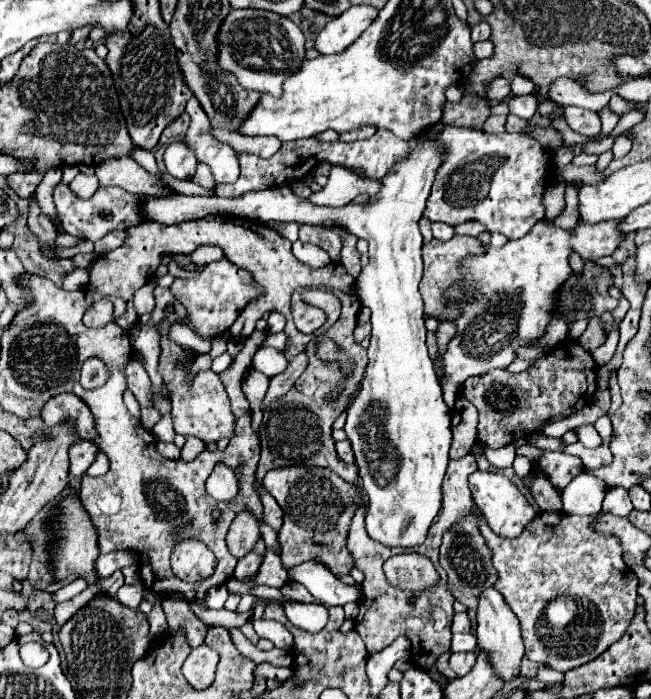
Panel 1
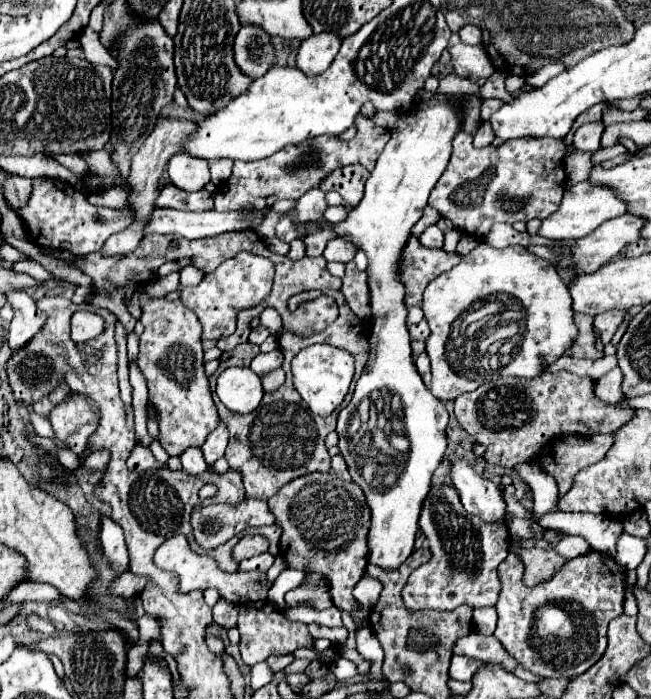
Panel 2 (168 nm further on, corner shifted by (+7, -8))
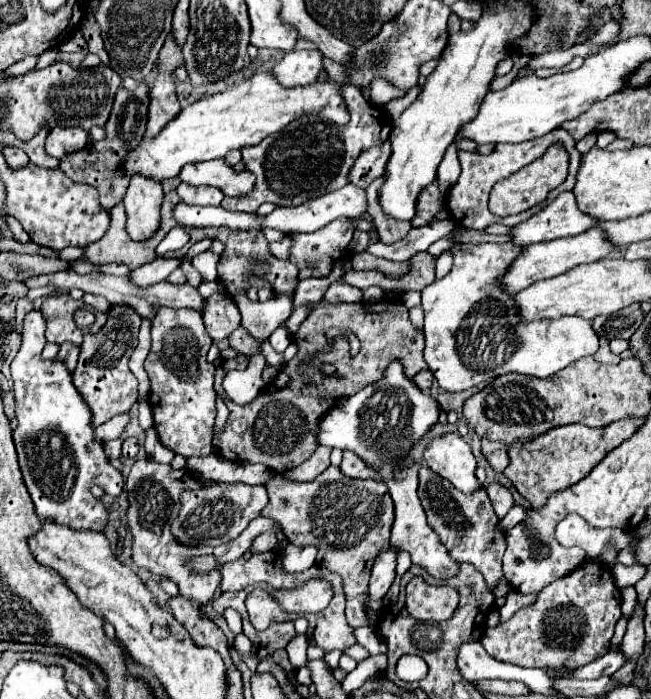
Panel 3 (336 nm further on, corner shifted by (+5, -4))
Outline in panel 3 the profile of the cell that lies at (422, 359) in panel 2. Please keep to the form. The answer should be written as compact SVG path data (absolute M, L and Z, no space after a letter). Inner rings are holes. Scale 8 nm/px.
M423 370L423 372L415 374L415 376L413 376L413 382L423 390L423 394L429 394L431 384L433 384L433 374L431 374L431 370Z

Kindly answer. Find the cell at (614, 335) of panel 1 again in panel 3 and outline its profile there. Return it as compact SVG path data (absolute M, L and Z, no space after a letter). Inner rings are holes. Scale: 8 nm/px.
M591 228L579 236L571 236L571 238L557 238L555 242L539 242L535 246L527 246L527 250L521 252L521 256L511 264L511 268L507 270L507 274L503 276L501 284L503 288L507 288L511 294L521 292L523 288L531 286L537 280L545 280L545 278L553 278L559 276L575 266L581 264L589 264L589 262L597 262L601 258L605 258L611 252L611 244L607 242L607 238L603 238L603 232L597 228Z

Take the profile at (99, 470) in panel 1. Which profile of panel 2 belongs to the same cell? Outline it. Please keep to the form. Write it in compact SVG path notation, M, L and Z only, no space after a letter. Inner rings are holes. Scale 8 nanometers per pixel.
M95 450L95 452L83 462L83 468L87 468L87 470L103 470L103 468L107 466L109 458L111 458L111 454L109 454L107 450Z

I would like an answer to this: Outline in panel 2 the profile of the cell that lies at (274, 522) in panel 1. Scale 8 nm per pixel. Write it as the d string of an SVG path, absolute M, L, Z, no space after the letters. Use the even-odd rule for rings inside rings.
M243 498L239 504L209 504L209 506L195 506L191 512L191 528L197 544L205 550L211 550L219 544L225 544L229 538L239 534L247 526L269 526L275 524L271 510L267 508L267 500L259 498Z

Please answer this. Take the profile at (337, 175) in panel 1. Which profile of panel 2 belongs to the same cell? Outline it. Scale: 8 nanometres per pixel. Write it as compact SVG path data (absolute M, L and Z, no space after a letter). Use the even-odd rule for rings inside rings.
M329 206L329 210L325 212L325 220L331 224L339 224L347 218L347 210L343 206Z

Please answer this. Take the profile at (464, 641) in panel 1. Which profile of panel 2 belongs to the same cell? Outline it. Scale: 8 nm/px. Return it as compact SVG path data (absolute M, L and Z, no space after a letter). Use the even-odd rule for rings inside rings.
M472 632L471 636L467 636L461 642L457 642L455 654L459 654L459 652L467 654L471 658L477 658L477 660L495 662L495 664L503 666L505 670L511 670L513 674L517 674L517 678L521 678L521 680L527 680L527 682L541 682L543 680L543 676L537 676L537 674L521 668L521 664L517 664L515 658L503 649L495 635L484 636L477 632Z

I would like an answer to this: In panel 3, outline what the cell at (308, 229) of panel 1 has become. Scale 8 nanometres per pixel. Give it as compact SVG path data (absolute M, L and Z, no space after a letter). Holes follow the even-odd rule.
M285 236L281 242L273 242L273 244L269 244L269 248L271 248L271 252L275 250L277 254L281 254L281 256L277 256L277 258L281 258L281 260L289 260L289 248L291 248L291 238L289 236Z

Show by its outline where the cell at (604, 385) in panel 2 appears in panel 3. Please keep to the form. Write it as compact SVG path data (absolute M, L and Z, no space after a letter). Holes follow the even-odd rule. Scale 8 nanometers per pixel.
M599 338L599 350L593 354L593 358L601 364L617 364L621 358L617 354L613 354L609 350L609 344L607 344L607 338Z

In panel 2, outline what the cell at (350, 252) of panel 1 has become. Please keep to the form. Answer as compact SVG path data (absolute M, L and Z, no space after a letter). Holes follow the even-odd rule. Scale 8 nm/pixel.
M347 262L341 292L343 292L349 308L355 312L357 317L368 318L371 316L367 274L365 271L357 270L355 262Z

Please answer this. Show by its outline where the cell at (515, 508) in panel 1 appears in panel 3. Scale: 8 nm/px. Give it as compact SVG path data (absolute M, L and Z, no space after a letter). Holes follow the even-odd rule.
M449 432L437 436L425 450L425 460L433 472L449 480L465 494L473 494L475 490L483 488L475 476L477 460L471 452L471 446L459 434Z

